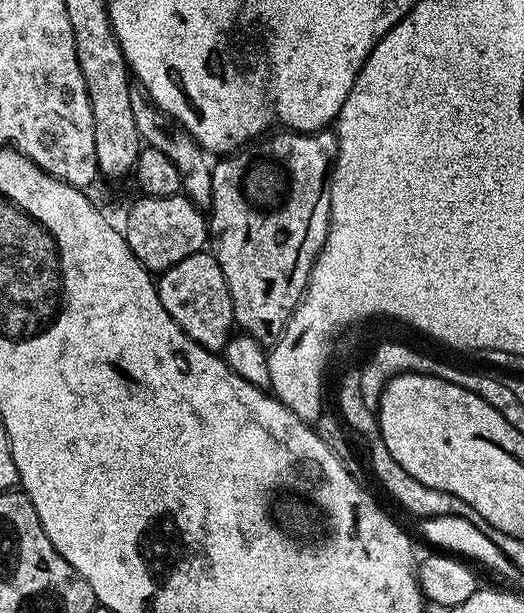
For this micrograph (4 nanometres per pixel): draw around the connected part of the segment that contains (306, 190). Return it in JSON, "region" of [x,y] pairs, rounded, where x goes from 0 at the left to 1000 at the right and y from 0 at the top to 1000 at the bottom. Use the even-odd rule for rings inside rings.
{"region":[[[634,210],[597,214],[594,217],[544,212],[534,219],[542,220],[513,219],[510,223],[483,232],[448,250],[437,250],[406,271],[408,315],[405,316],[401,356],[397,357],[397,375],[408,385],[408,396],[412,390],[408,414],[416,432],[424,439],[424,452],[431,452],[431,465],[439,471],[443,517],[448,532],[464,545],[485,550],[506,563],[517,563],[532,556],[536,543],[542,542],[542,532],[553,524],[553,517],[563,511],[574,485],[580,483],[580,473],[588,463],[595,436],[601,432],[605,419],[611,418],[611,408],[618,405],[618,395],[626,390],[626,357],[634,351],[626,307],[634,276],[641,269],[645,243],[649,241],[649,228],[641,225],[641,215]]]}

